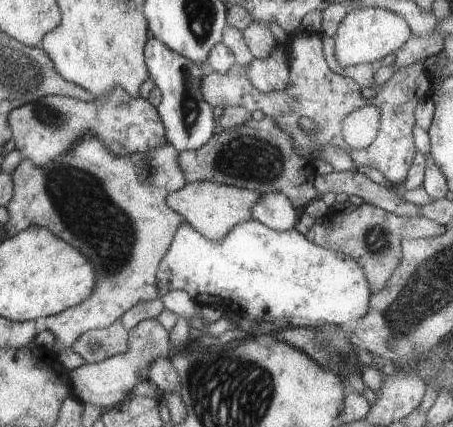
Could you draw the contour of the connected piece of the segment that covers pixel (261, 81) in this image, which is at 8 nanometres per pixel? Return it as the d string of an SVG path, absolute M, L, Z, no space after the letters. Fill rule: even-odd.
M277 45L277 49L273 49L271 57L267 57L265 61L253 59L251 65L243 71L261 93L281 93L291 77L285 45Z

